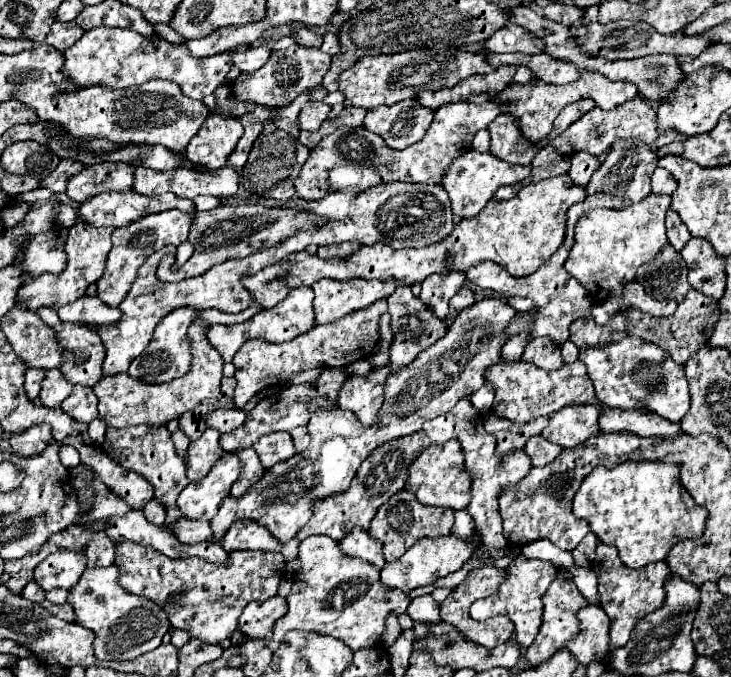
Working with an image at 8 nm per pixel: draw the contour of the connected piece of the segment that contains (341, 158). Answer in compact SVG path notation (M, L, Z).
M455 102L443 104L423 136L421 142L405 148L389 148L381 136L365 128L337 128L333 134L325 136L315 150L311 150L299 178L295 180L295 192L299 198L323 198L331 190L351 190L361 192L383 182L421 182L421 184L439 184L441 174L449 162L465 150L471 150L471 142L477 130L487 128L499 114L495 102L469 104Z

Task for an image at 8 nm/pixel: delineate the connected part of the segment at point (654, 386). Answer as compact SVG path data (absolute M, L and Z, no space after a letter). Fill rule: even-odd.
M633 336L605 348L581 350L579 358L587 366L587 374L595 386L597 398L611 408L633 410L639 406L659 414L669 422L681 422L689 410L691 398L683 366L673 362L673 358L669 358L669 354L655 344Z

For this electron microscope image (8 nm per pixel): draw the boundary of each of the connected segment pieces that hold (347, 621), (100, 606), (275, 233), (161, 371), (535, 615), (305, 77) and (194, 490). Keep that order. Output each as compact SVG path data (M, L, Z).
M309 536L299 544L299 562L301 568L297 572L297 578L293 582L291 594L287 596L287 604L289 610L283 618L279 618L279 622L275 622L273 632L269 638L255 638L257 642L263 642L269 646L269 650L277 650L283 636L289 630L307 630L307 632L317 632L317 634L325 634L325 636L333 636L343 640L351 650L361 650L361 648L369 648L379 644L379 636L383 634L383 624L385 624L385 616L395 610L397 614L405 612L409 606L409 596L401 594L399 590L385 590L385 586L381 586L377 582L379 578L379 570L375 566L369 566L367 562L361 560L353 560L347 558L345 554L341 554L339 544L327 536Z
M115 564L85 570L69 594L69 604L75 608L75 622L95 632L93 648L99 660L133 660L155 650L169 630L167 614L155 602L143 596L133 596L119 586L119 568Z
M217 206L207 212L197 212L191 222L189 242L193 244L193 256L179 268L185 274L203 274L211 266L221 264L229 258L245 258L265 246L273 246L281 242L281 238L289 238L293 230L301 230L301 226L309 226L309 222L317 222L317 218L305 218L305 214L297 214L295 210L267 208L267 206Z
M175 310L171 314L167 314L155 328L153 338L147 346L147 350L137 356L133 360L133 364L129 366L129 376L143 382L143 384L165 384L171 382L175 378L181 378L189 366L191 366L191 354L189 354L189 342L187 342L187 326L193 322L193 318L197 316L197 310Z
M519 556L509 568L509 582L505 582L505 586L501 586L501 590L497 590L497 594L485 598L485 600L477 600L471 606L471 616L475 620L487 620L489 616L497 616L497 614L509 614L509 618L515 624L515 640L519 646L527 648L541 626L541 614L543 614L543 602L541 596L547 592L549 584L555 580L557 576L557 568L551 562L543 562L543 560L529 560Z
M293 44L287 50L273 52L267 64L261 66L259 70L249 74L239 74L239 78L233 84L233 92L245 102L255 102L265 106L287 106L303 90L311 92L311 100L323 100L327 92L321 88L321 78L329 70L329 64L331 64L331 56L321 52L319 48Z
M223 454L205 478L185 486L177 498L177 506L183 516L193 520L211 520L217 514L221 500L229 494L231 484L237 480L239 468L241 464L235 454Z

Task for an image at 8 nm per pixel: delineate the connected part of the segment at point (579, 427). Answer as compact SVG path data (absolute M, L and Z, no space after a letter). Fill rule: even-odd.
M597 404L565 406L565 408L561 408L561 410L557 410L557 412L551 414L551 422L545 428L545 440L555 442L555 444L559 444L563 448L575 448L575 446L587 442L587 438L599 434L599 424L597 424L599 416L601 416L601 410L599 410Z

